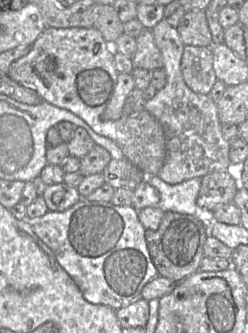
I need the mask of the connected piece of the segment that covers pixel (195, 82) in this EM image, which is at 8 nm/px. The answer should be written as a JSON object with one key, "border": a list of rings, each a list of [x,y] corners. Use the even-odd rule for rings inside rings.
{"border":[[[185,45],[181,71],[187,86],[196,93],[209,94],[217,77],[211,47]]]}

